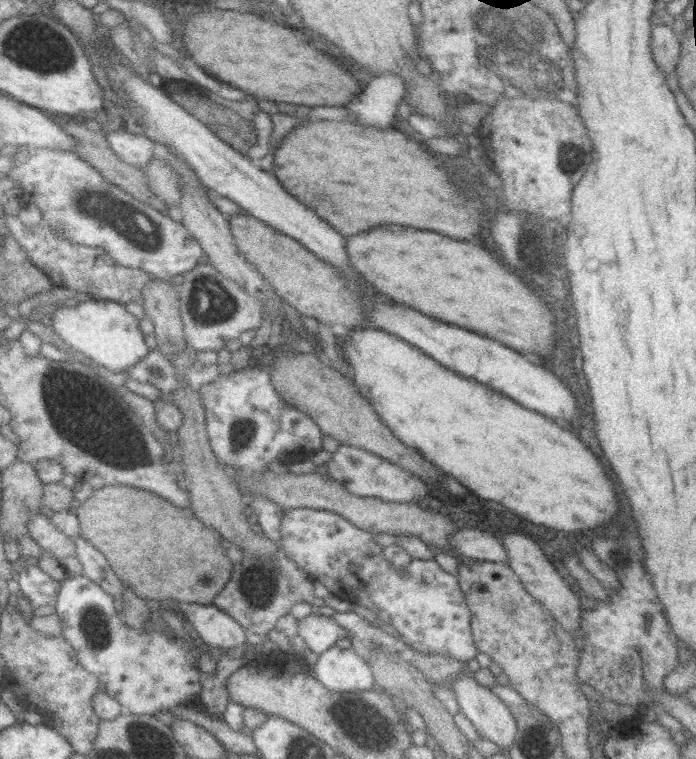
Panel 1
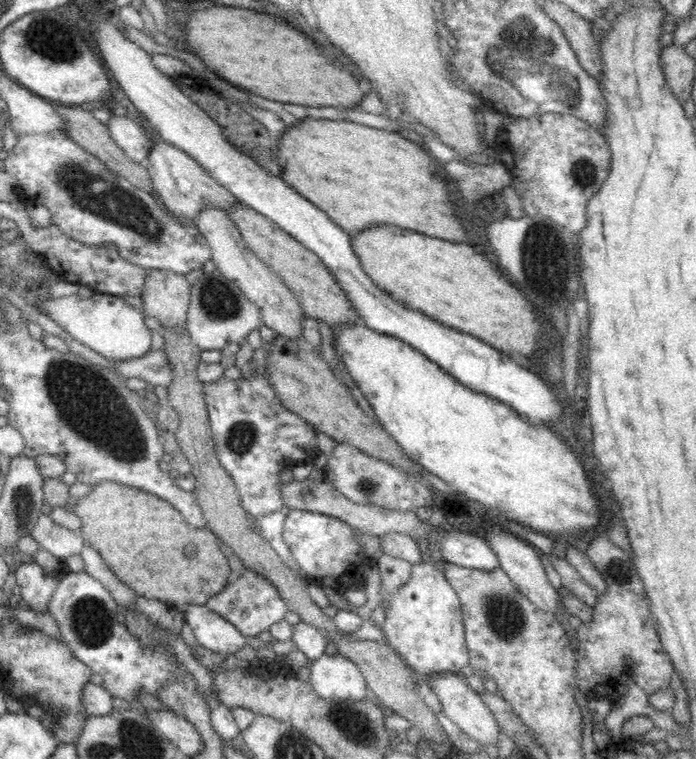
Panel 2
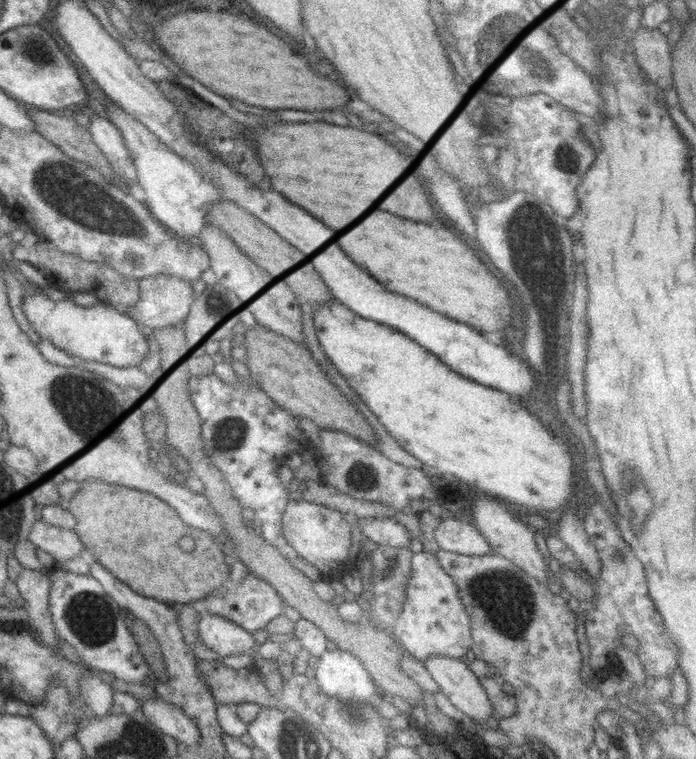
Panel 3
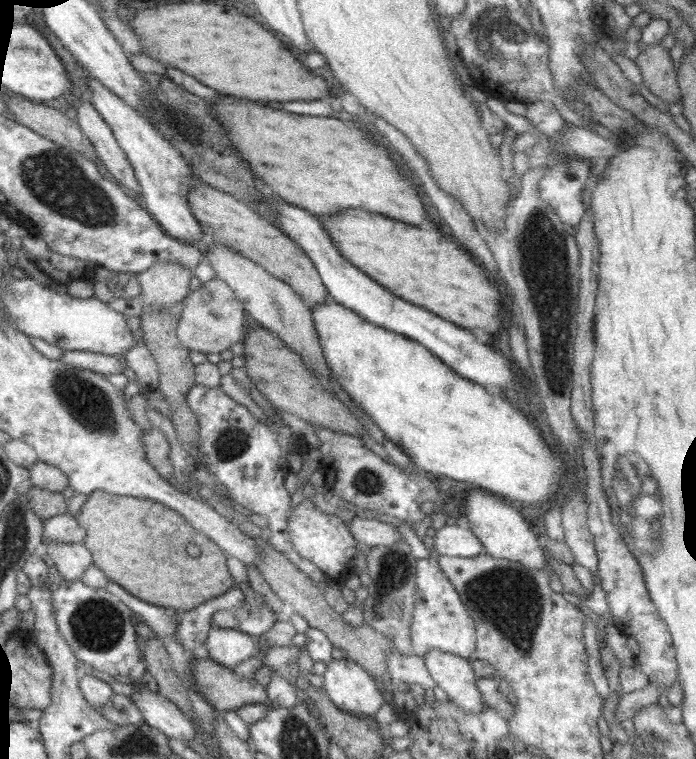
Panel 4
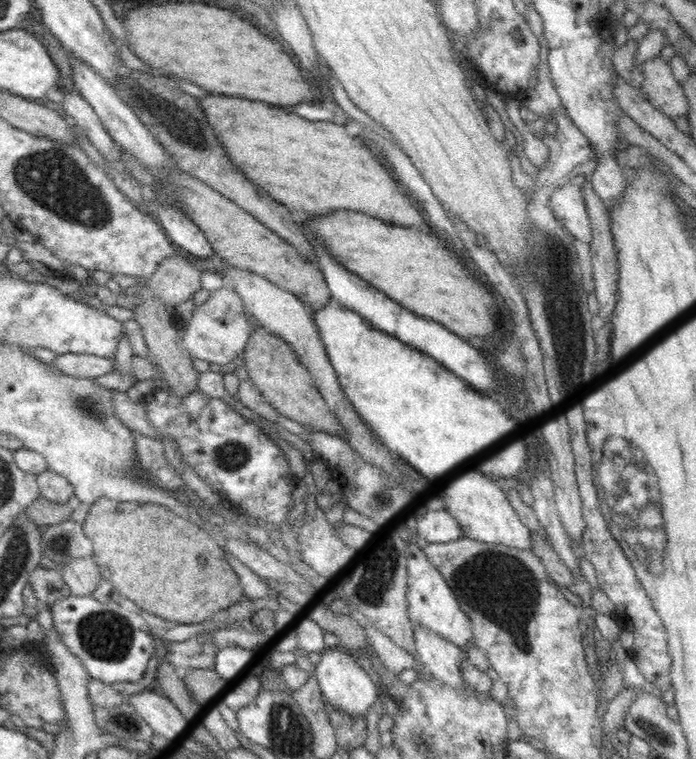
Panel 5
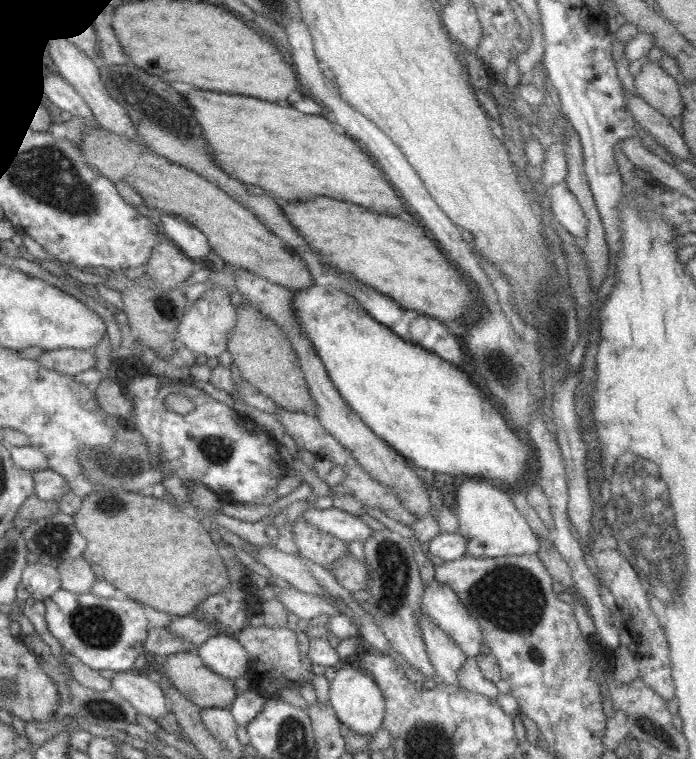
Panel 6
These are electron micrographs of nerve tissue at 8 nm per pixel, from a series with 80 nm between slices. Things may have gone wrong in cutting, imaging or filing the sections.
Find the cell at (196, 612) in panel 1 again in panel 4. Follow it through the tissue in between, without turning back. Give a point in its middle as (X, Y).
(227, 647)

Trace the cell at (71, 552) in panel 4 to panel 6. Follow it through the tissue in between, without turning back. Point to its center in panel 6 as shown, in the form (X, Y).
(75, 576)

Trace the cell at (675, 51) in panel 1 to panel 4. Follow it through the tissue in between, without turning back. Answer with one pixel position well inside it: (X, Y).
(659, 76)

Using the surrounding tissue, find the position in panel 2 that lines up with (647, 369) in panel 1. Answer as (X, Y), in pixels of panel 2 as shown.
(651, 384)

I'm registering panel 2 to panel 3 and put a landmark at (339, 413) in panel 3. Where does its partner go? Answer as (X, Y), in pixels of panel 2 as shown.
(347, 422)

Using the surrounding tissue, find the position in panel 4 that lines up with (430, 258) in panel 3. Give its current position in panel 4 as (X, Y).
(436, 264)

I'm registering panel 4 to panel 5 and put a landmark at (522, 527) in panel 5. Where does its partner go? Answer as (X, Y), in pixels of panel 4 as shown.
(533, 540)

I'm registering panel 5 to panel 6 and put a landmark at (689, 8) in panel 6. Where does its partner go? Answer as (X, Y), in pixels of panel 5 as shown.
(693, 13)

